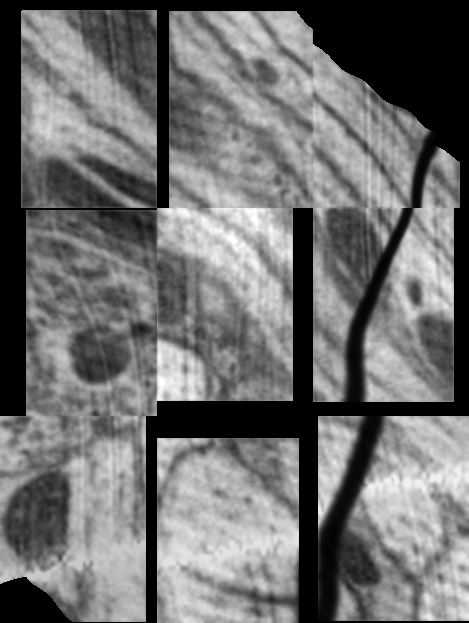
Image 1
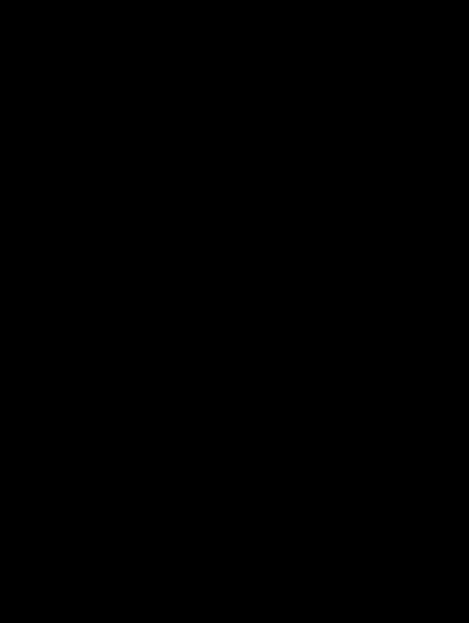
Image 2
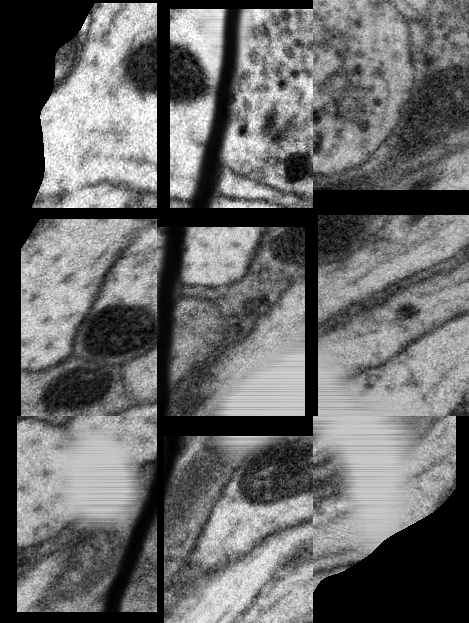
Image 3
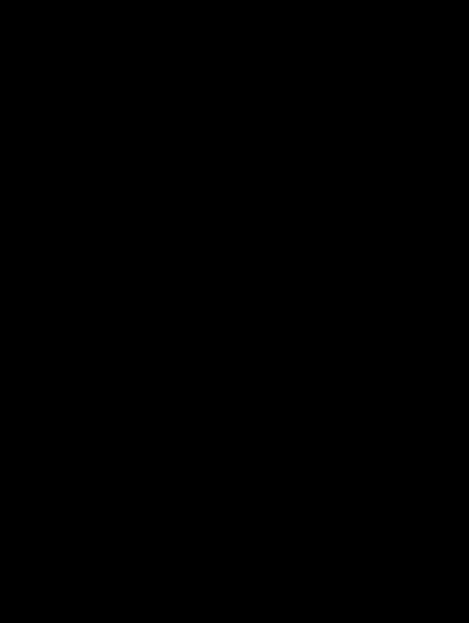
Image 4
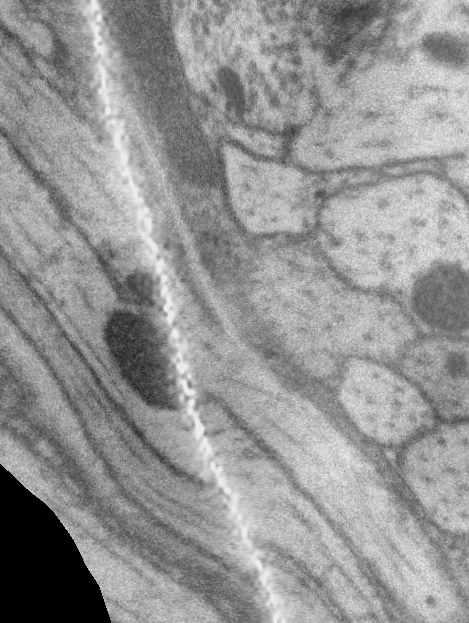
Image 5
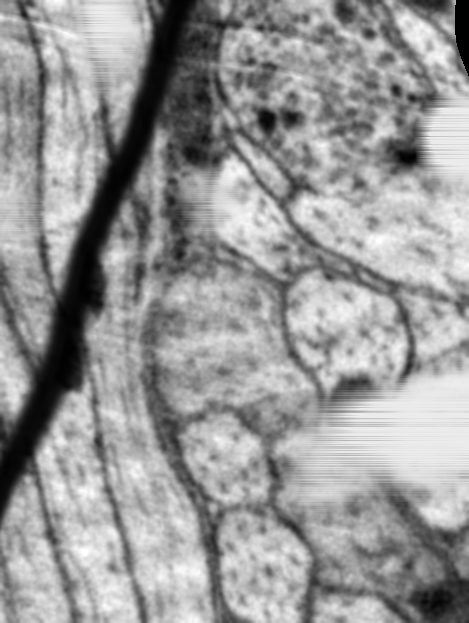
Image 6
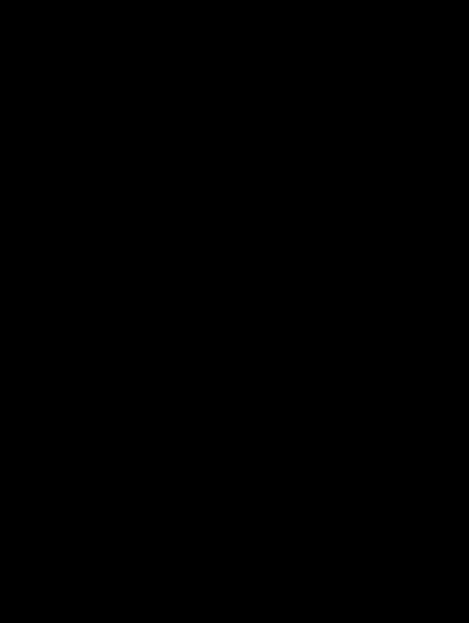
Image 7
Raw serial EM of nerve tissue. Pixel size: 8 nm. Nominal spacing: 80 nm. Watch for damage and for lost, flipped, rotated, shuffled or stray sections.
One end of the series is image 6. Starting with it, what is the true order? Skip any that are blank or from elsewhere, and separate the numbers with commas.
6, 5, 3, 1

